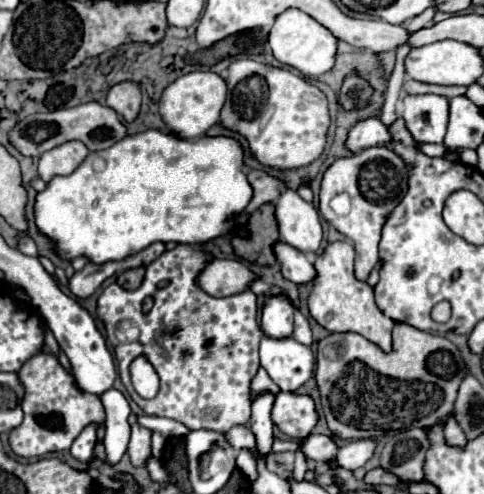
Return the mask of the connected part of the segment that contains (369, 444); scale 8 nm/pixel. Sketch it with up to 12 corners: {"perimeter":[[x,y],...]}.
{"perimeter":[[355,440],[339,448],[337,466],[361,468],[375,452],[373,440]]}

